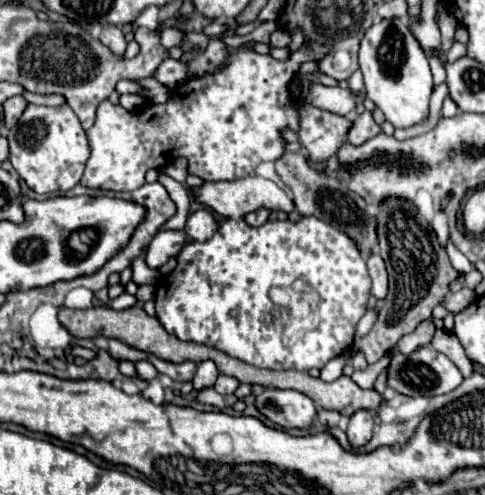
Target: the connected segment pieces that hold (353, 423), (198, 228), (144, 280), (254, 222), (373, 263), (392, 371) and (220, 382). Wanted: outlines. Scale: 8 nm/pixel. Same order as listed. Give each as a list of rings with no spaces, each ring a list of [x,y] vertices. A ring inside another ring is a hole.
[[[358,410],[350,416],[346,434],[354,448],[362,448],[372,438],[372,432],[374,432],[374,414],[370,410]]]
[[[200,208],[200,210],[196,210],[196,212],[192,212],[188,216],[184,232],[188,234],[188,240],[204,242],[204,240],[208,240],[216,232],[216,226],[218,224],[216,224],[212,212],[206,210],[206,208]]]
[[[144,258],[132,260],[132,282],[136,282],[138,286],[142,286],[142,284],[156,285],[160,278],[162,278],[162,274],[158,270],[148,268]]]
[[[258,208],[258,210],[254,210],[254,212],[250,212],[250,214],[246,216],[246,222],[248,222],[250,226],[262,226],[268,218],[270,218],[270,210],[268,210],[268,208]]]
[[[372,252],[366,260],[368,264],[368,272],[372,278],[372,296],[376,298],[384,298],[384,294],[388,292],[388,276],[386,276],[386,268],[384,268],[384,260],[380,258],[380,254]]]
[[[424,346],[412,354],[392,354],[390,364],[388,364],[388,386],[394,388],[396,392],[404,396],[436,396],[436,394],[446,394],[452,392],[456,386],[462,384],[462,374],[460,370],[452,364],[448,356],[442,352],[434,350],[432,346]]]
[[[218,374],[218,380],[214,384],[214,390],[220,394],[234,394],[236,388],[240,386],[240,382],[234,376],[226,376],[226,374]]]

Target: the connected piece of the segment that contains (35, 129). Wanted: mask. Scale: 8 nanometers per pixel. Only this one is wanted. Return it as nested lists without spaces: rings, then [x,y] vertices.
[[[28,104],[18,126],[10,130],[8,142],[12,166],[34,192],[66,192],[80,182],[88,160],[88,140],[80,120],[68,104],[56,108]]]

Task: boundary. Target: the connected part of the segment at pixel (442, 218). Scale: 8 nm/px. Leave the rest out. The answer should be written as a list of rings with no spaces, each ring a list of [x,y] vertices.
[[[440,208],[440,210],[436,212],[436,216],[432,218],[432,228],[436,230],[436,236],[440,238],[440,244],[444,246],[446,240],[448,240],[448,218],[446,218],[446,214],[444,214],[442,208]]]

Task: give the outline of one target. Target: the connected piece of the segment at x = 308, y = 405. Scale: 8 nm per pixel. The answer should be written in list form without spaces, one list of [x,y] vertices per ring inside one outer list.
[[[266,388],[256,396],[256,406],[268,420],[284,430],[308,428],[316,420],[314,402],[296,390]]]

